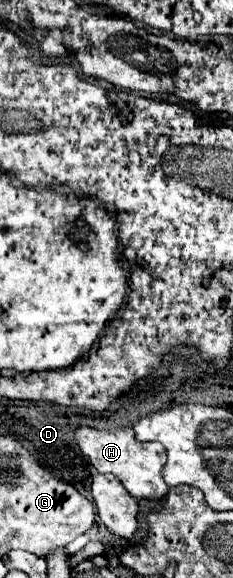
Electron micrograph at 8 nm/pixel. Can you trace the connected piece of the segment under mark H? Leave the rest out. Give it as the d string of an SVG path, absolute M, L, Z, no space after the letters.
M79 428L75 432L75 440L79 442L81 452L91 460L97 472L113 474L135 498L159 500L167 496L169 486L163 480L161 468L167 460L167 452L159 442L139 442L133 434L133 428L115 428L113 432L95 430L95 428Z

